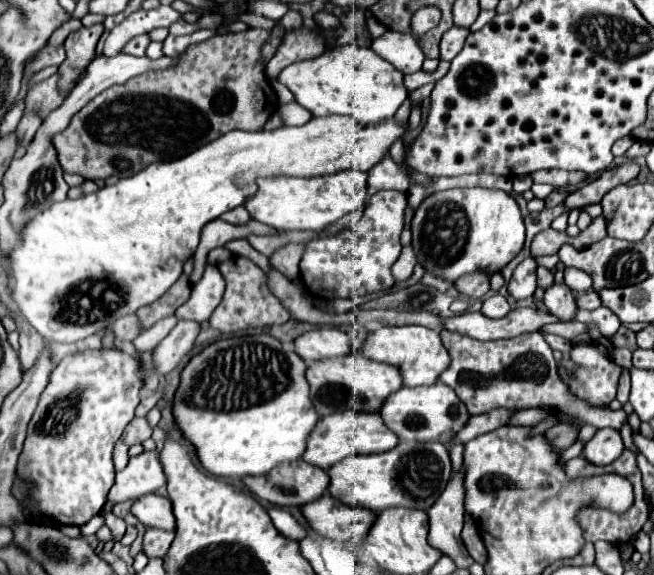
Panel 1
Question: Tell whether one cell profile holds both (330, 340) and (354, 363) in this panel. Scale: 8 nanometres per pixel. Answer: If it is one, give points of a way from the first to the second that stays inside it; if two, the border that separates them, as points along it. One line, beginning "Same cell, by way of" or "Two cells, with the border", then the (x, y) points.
Two cells, with the border (308, 365), (323, 361), (324, 359), (336, 357), (342, 358), (343, 356), (350, 355), (350, 353), (361, 352)

